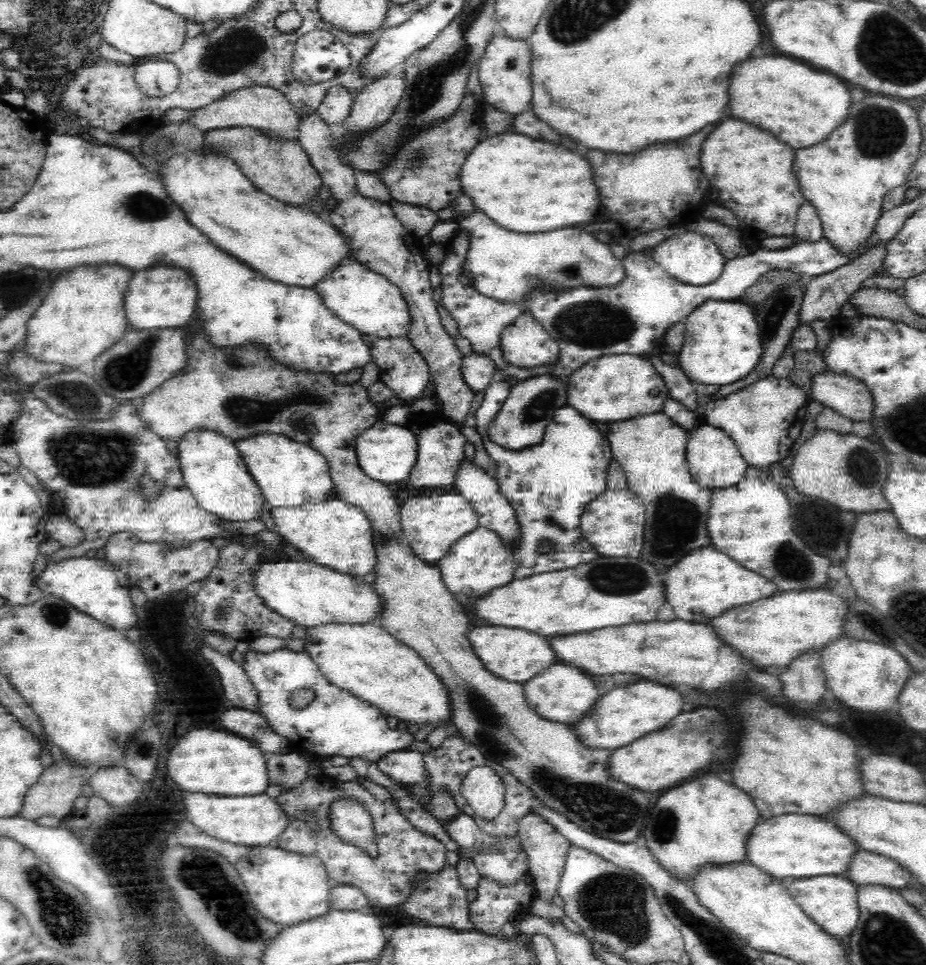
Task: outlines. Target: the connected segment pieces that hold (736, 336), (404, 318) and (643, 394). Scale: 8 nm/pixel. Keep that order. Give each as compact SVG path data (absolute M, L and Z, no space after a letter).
M708 300L686 318L684 346L678 354L678 366L695 384L722 386L742 380L750 374L762 356L762 342L756 318L746 304Z
M350 255L342 256L311 289L330 313L353 326L361 335L373 338L407 335L408 310L398 288Z
M613 354L592 358L574 370L566 382L566 396L566 404L578 410L584 418L596 422L616 422L640 414L661 412L669 392L648 357Z

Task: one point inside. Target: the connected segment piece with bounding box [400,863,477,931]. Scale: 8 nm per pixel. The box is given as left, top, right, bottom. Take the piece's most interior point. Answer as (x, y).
(440, 900)

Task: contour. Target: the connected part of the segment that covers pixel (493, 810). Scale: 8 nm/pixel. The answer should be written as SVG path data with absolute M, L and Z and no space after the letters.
M473 767L464 778L462 795L476 815L491 820L505 802L505 786L492 767Z

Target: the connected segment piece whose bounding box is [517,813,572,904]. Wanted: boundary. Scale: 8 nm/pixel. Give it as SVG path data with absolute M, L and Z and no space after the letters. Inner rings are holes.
M532 813L523 815L518 820L518 827L517 834L519 834L529 858L529 872L534 882L536 898L552 904L553 898L558 892L570 847L572 847L570 841Z

